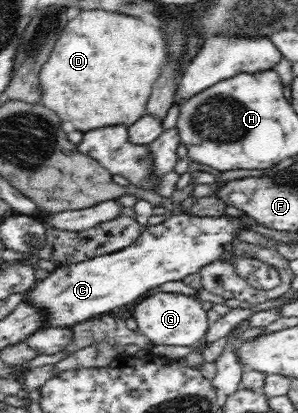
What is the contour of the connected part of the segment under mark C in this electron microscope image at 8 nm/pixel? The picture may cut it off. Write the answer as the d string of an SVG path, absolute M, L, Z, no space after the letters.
M189 213L172 215L163 223L145 227L138 240L122 250L117 250L112 254L103 254L70 266L58 267L47 278L40 281L26 299L36 303L38 307L46 309L46 313L48 313L48 326L46 327L69 328L70 325L75 325L77 322L110 314L112 310L136 300L150 288L166 284L166 282L181 281L189 274L196 274L203 266L222 259L226 255L226 248L238 240L238 234L250 231L250 228L256 223L256 220L252 220L252 217L246 213L220 217L199 217Z

